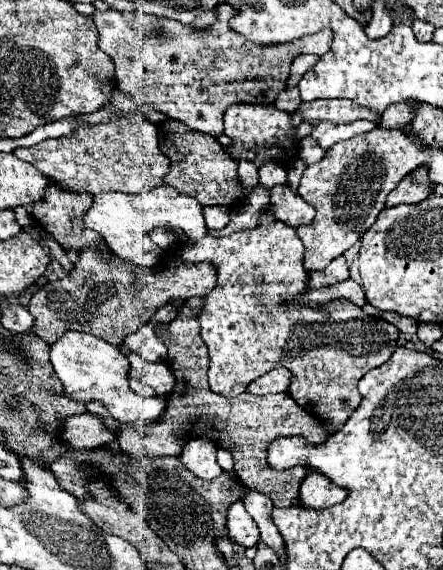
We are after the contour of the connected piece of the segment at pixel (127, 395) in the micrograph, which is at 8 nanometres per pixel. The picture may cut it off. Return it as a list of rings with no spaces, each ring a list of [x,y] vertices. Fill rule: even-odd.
[[[79,331],[65,333],[57,343],[51,345],[50,361],[67,395],[81,403],[99,399],[107,405],[109,413],[123,425],[135,423],[139,419],[157,419],[165,410],[165,398],[139,397],[129,387],[129,359],[125,357],[125,353],[119,351],[119,347],[109,345],[103,339],[97,339],[95,335]]]

